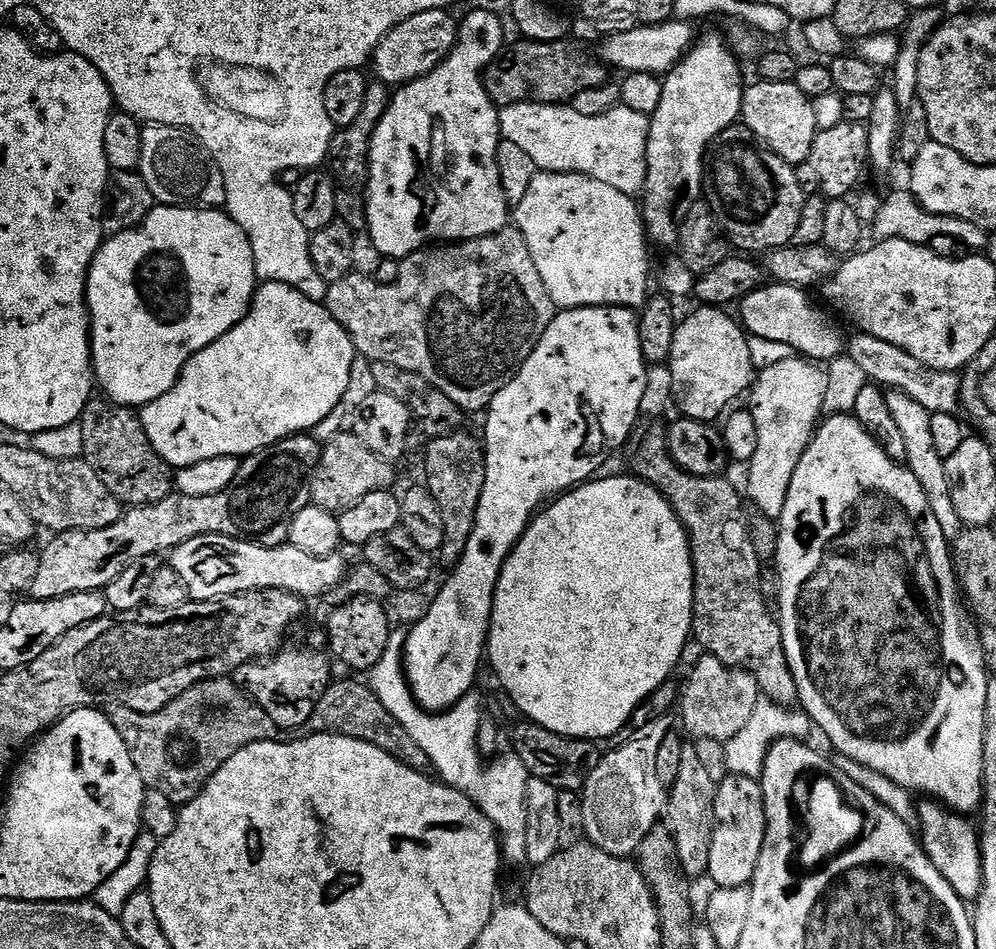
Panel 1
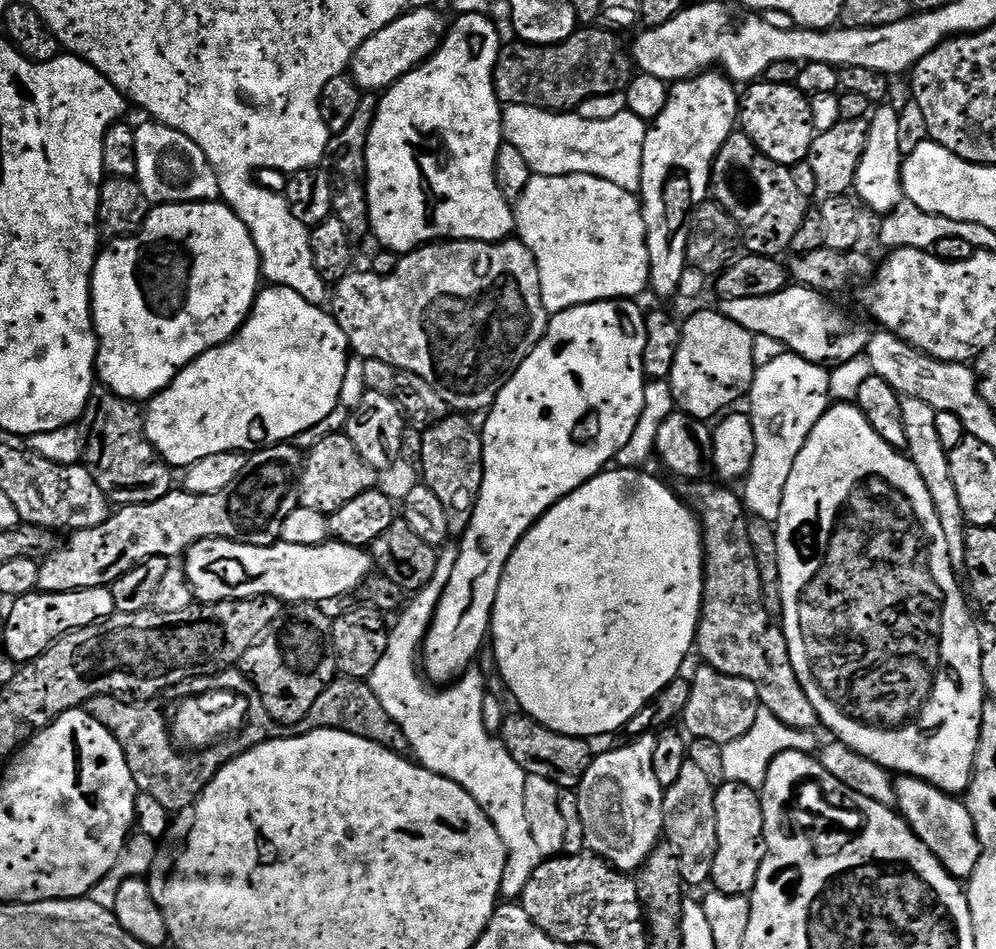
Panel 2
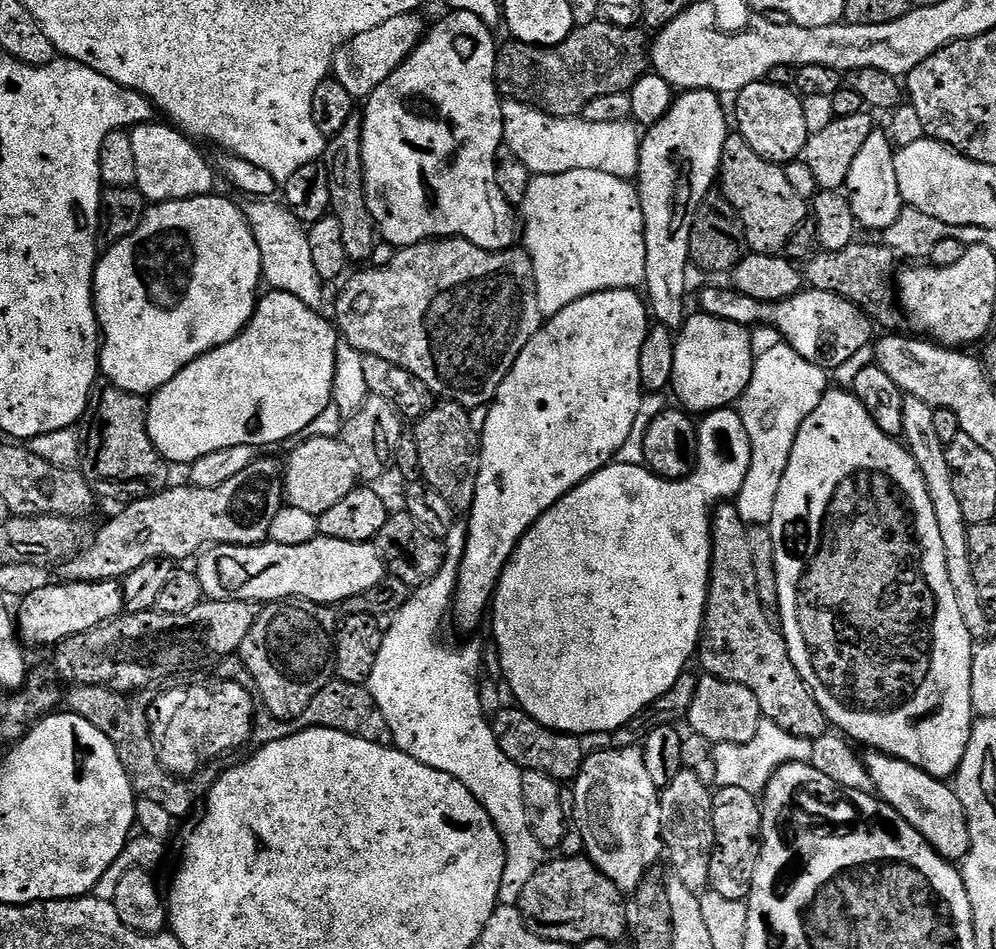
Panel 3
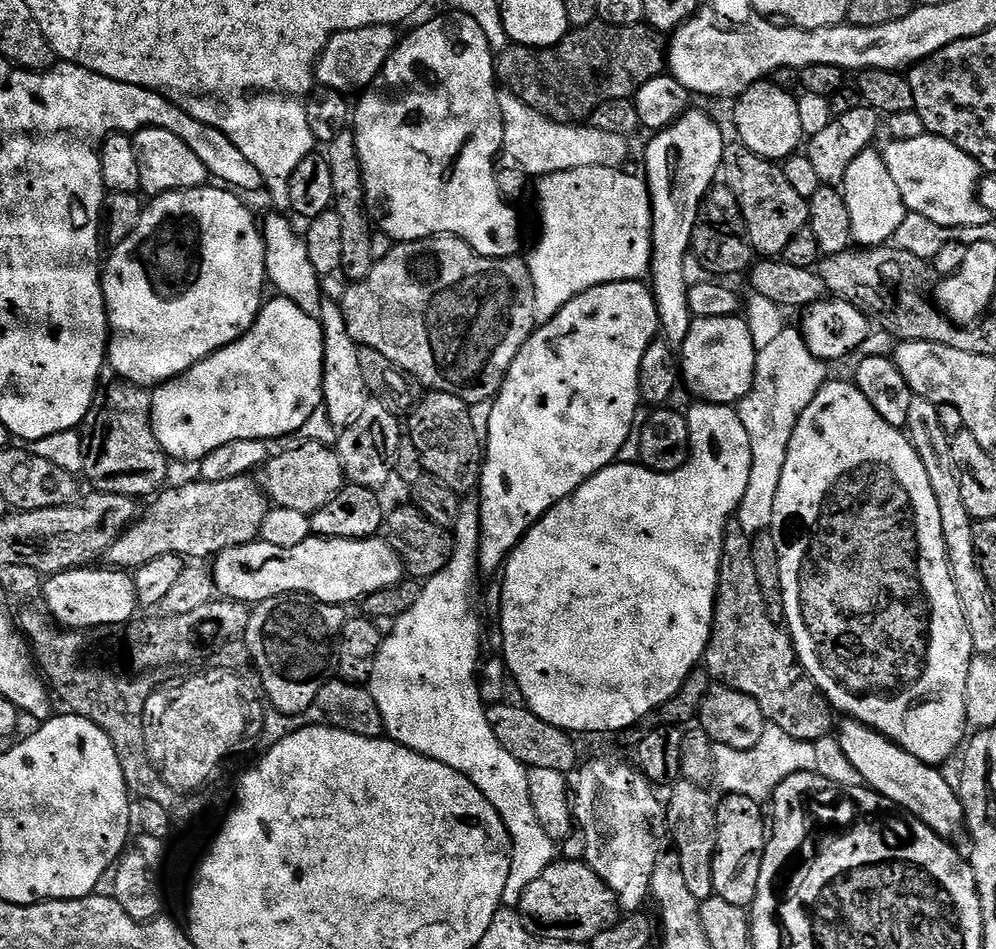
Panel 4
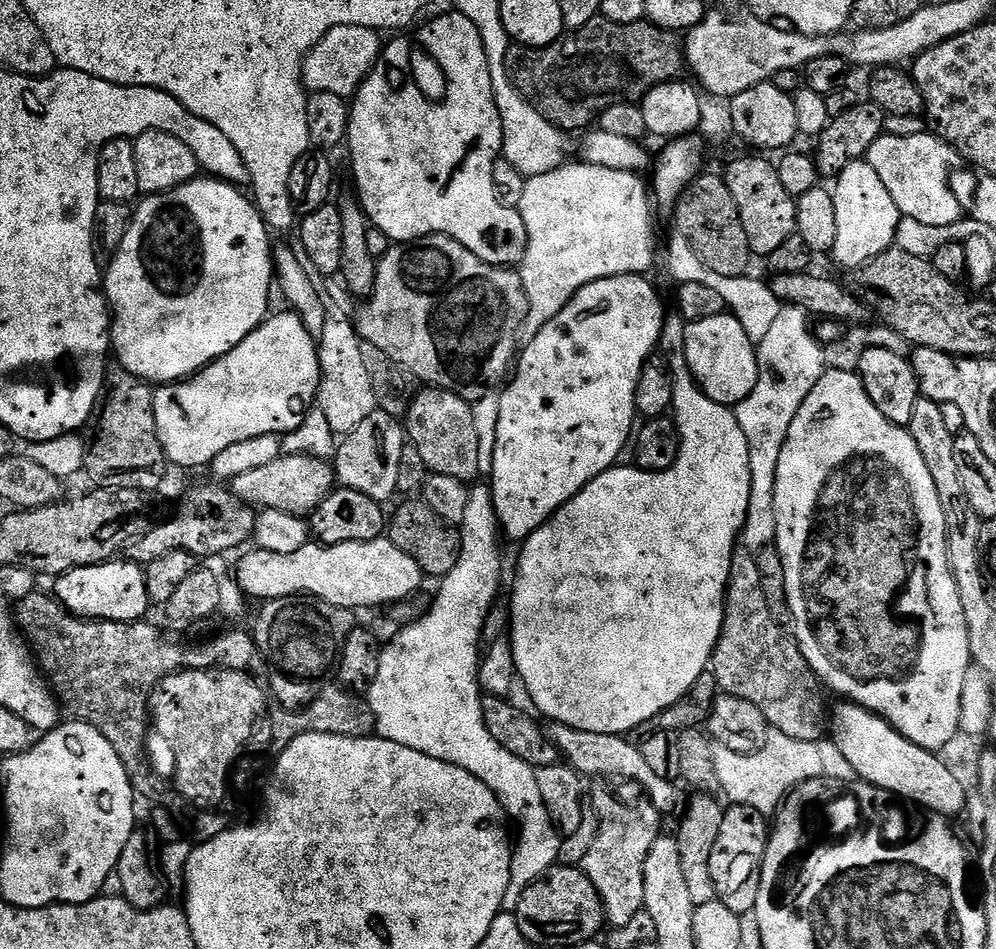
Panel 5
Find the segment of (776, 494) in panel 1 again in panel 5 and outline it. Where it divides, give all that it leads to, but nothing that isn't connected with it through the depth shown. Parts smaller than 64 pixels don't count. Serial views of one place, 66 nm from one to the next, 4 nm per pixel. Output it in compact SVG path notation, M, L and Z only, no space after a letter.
M784 306L774 326L767 331L766 338L761 340L756 350L758 358L758 382L754 390L742 403L735 405L734 411L738 422L742 426L742 434L746 434L746 442L750 450L750 510L746 510L746 522L742 533L743 547L754 553L764 548L773 547L776 531L778 530L778 518L774 514L774 486L778 474L778 457L782 454L782 446L786 442L786 434L790 434L790 422L794 422L794 414L806 402L806 394L818 386L818 382L826 371L826 348L816 339L810 317L802 308Z

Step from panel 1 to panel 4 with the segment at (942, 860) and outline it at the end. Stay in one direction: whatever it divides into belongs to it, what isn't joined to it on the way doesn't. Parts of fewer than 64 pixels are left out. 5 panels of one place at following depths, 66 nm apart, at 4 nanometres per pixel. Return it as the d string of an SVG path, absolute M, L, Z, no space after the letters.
M845 719L844 725L839 725L838 739L842 746L842 754L854 766L857 777L873 792L880 792L900 805L904 811L917 816L930 830L934 830L945 838L956 838L959 832L965 831L964 807L960 801L960 793L955 787L948 785L939 767L914 758L906 750L902 750L893 740L857 720Z

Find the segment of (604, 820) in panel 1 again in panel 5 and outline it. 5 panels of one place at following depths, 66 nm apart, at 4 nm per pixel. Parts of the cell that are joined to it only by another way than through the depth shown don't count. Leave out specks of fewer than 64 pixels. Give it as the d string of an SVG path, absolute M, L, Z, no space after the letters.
M624 782L617 792L605 794L605 800L620 811L617 830L602 830L593 835L592 845L586 854L582 871L594 882L604 901L604 918L612 928L625 926L634 914L644 907L644 863L650 854L650 846L662 835L662 813L648 801L639 784Z

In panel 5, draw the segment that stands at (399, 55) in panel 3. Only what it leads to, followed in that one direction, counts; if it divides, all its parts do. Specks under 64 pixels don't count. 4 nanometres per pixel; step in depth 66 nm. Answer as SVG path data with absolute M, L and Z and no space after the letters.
M338 26L332 28L309 50L300 71L300 79L309 93L325 92L351 99L368 72L377 62L382 51L379 31L360 26Z

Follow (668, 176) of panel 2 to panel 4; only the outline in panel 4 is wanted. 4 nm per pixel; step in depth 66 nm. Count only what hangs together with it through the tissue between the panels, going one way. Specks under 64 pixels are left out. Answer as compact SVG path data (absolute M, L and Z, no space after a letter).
M689 110L671 124L669 128L655 133L651 137L648 149L644 152L644 172L648 186L647 196L652 200L652 267L650 269L650 287L656 300L656 309L660 315L659 335L673 350L683 349L686 334L690 334L690 326L694 319L694 300L690 295L690 287L683 274L683 259L690 255L692 246L695 216L704 197L717 183L721 175L720 163L724 161L726 139L724 132L704 112Z

